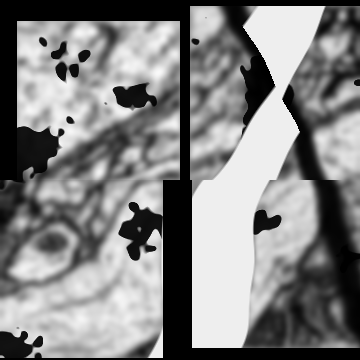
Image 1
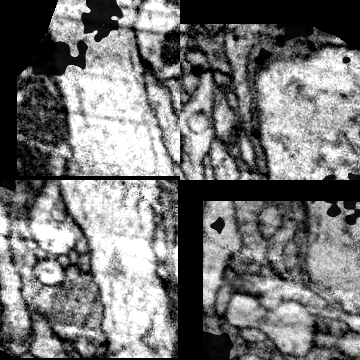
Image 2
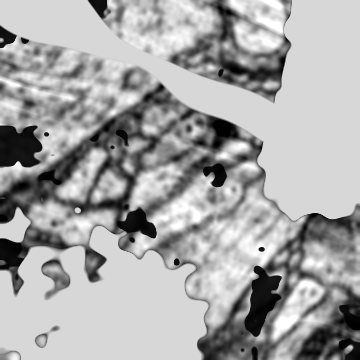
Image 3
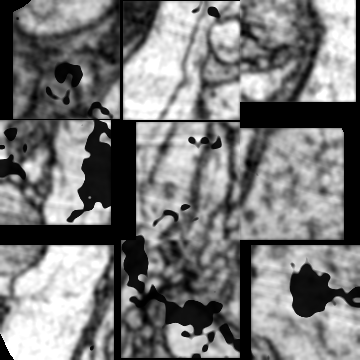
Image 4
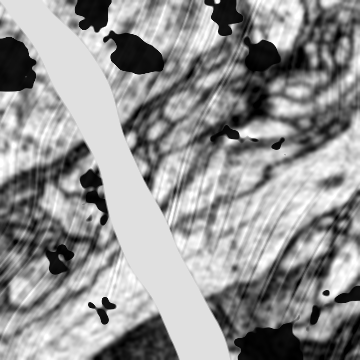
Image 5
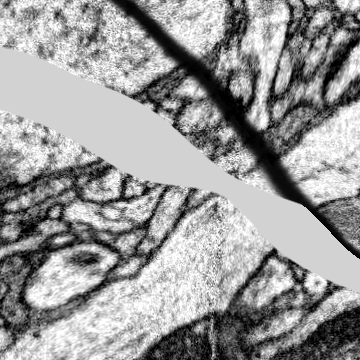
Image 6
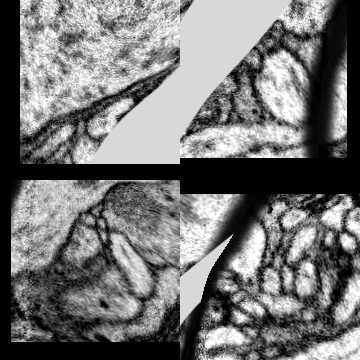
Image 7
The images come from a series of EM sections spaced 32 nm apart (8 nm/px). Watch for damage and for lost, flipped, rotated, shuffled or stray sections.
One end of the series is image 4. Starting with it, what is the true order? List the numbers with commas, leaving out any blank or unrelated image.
4, 3, 5, 7, 6, 1, 2

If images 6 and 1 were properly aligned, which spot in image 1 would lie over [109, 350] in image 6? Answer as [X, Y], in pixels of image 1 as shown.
[87, 342]

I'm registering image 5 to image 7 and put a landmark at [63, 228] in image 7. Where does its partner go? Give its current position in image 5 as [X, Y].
[281, 240]

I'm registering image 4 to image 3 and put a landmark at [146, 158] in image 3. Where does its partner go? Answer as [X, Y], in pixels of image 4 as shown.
[227, 205]

